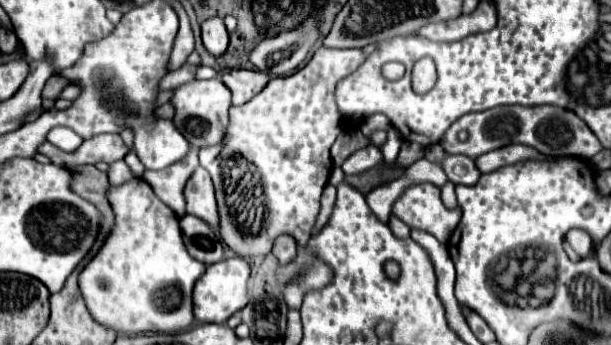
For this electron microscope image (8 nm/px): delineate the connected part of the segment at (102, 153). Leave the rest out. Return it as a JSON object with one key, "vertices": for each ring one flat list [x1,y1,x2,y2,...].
{"vertices":[[106,133,106,135,96,135,89,140,84,140,77,151,71,153,65,153,45,141,38,148,38,153,46,155,55,165,71,169,72,165,96,165,100,161,106,161,106,163,120,161,128,153,128,147,124,145,118,133,114,135]]}

